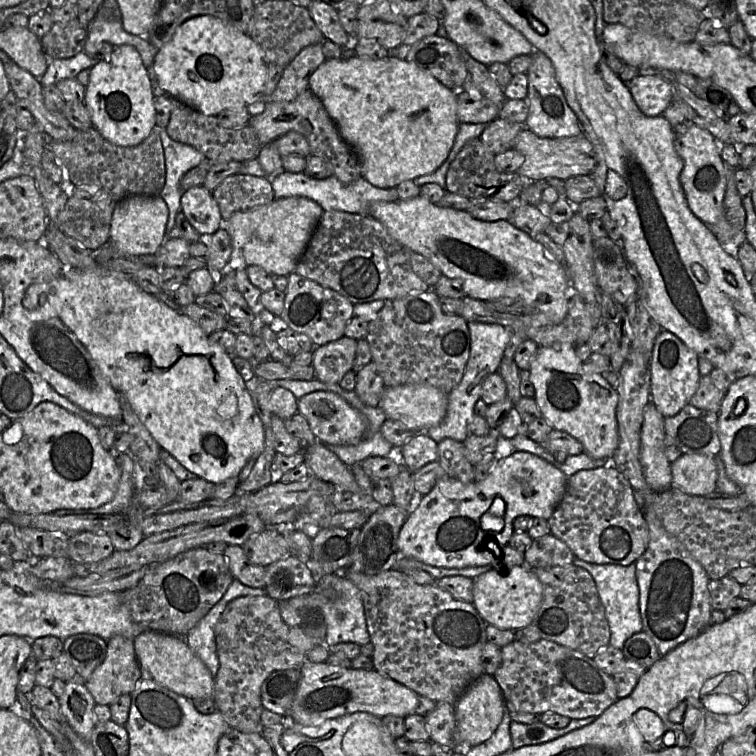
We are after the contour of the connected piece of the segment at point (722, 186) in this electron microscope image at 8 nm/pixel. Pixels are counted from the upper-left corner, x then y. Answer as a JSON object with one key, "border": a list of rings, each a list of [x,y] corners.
{"border":[[[693,123],[675,128],[674,147],[684,161],[680,183],[692,213],[714,234],[722,248],[737,258],[738,249],[747,241],[744,230],[732,227],[725,218],[724,198],[727,186],[726,163],[720,155],[720,143],[707,130]]]}

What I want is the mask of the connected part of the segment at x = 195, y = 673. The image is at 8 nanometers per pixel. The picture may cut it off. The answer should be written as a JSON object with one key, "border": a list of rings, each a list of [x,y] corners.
{"border":[[[146,630],[142,633],[140,633],[136,638],[134,639],[134,651],[135,655],[137,657],[137,660],[139,662],[139,665],[141,669],[144,671],[143,676],[148,676],[152,678],[156,683],[159,685],[175,692],[176,694],[179,694],[181,696],[184,696],[190,700],[195,700],[195,699],[208,699],[208,698],[213,698],[214,699],[214,679],[213,676],[211,675],[210,671],[208,668],[205,666],[205,664],[197,657],[193,651],[190,649],[188,644],[185,642],[184,637],[179,637],[175,635],[169,635],[166,633],[161,633],[161,632],[155,632],[151,630]]]}

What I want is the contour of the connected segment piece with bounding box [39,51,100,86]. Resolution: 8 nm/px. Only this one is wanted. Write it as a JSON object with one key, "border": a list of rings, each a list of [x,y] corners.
{"border":[[[83,51],[71,58],[49,60],[47,70],[39,81],[42,86],[55,85],[60,80],[75,78],[80,71],[90,69],[98,61]]]}

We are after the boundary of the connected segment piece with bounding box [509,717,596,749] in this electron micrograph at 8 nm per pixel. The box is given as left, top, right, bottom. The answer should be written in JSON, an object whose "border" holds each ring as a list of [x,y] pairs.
{"border":[[[588,717],[583,719],[572,719],[570,723],[562,729],[551,728],[542,722],[523,724],[511,721],[510,735],[512,748],[518,749],[529,745],[538,745],[557,739],[569,732],[582,728],[594,722],[596,717]]]}

